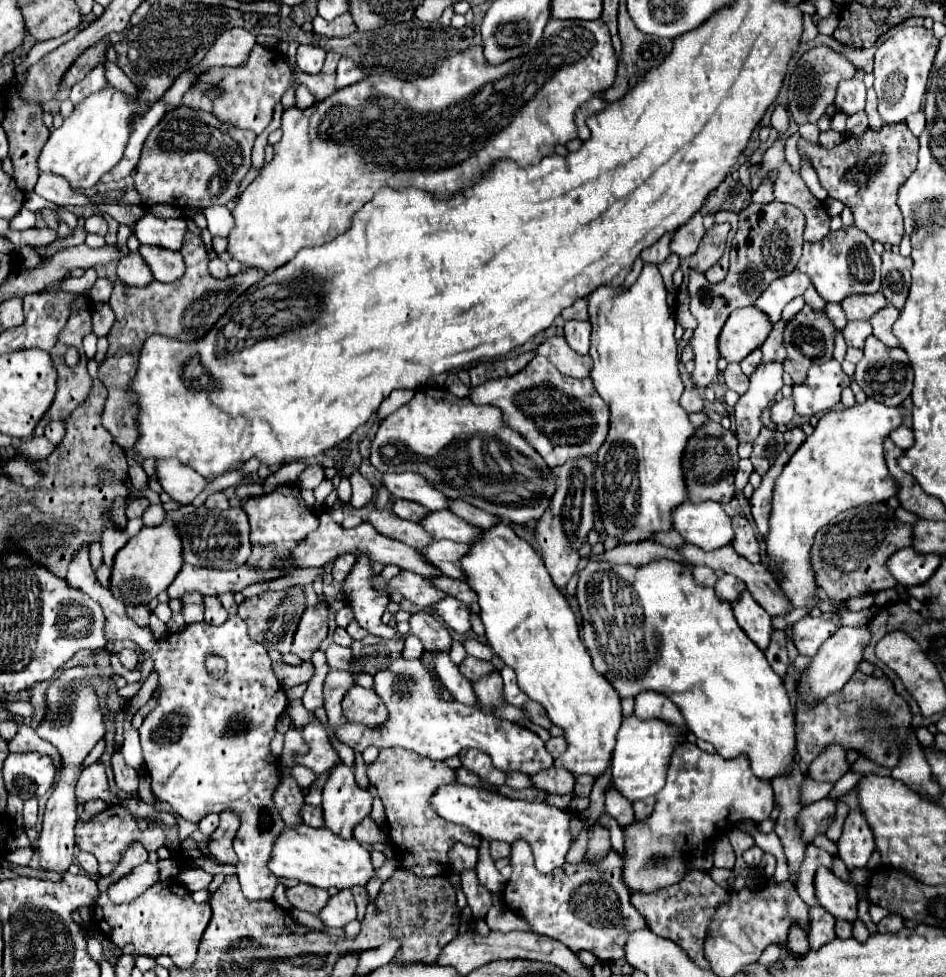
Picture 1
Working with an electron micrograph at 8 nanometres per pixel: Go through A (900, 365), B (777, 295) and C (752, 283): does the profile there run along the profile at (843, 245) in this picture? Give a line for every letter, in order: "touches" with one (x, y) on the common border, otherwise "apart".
A: apart
B: touches (805, 274)
C: touches (800, 256)

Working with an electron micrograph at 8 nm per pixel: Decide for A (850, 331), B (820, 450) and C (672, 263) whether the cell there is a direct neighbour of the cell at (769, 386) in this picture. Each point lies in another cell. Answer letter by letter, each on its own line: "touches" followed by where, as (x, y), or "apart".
A: apart
B: apart
C: apart

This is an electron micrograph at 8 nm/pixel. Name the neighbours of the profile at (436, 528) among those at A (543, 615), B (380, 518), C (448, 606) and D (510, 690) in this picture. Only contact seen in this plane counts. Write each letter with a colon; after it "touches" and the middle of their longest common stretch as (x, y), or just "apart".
A: touches (479, 539)
B: touches (426, 530)
C: apart
D: apart

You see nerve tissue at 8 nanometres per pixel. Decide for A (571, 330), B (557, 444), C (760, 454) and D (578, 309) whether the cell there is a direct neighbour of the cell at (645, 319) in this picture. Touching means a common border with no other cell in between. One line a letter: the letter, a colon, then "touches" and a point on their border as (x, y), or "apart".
A: touches (589, 338)
B: touches (608, 411)
C: apart
D: touches (587, 306)

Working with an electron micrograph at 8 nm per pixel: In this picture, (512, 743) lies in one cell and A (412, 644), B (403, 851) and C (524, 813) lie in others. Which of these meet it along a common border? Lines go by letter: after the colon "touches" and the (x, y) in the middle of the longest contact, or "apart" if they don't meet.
A: touches (410, 658)
B: touches (413, 752)
C: apart

